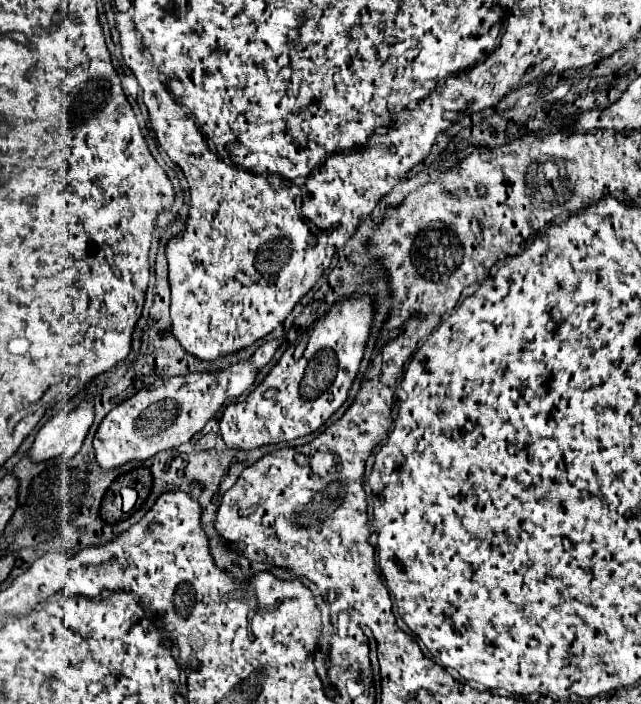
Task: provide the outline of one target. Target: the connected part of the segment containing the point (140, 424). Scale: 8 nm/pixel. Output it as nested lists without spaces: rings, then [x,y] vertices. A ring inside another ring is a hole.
[[[280,341],[262,343],[250,361],[242,361],[220,373],[188,373],[184,377],[158,379],[156,385],[140,389],[134,397],[116,405],[98,425],[94,435],[94,457],[102,469],[116,469],[132,459],[150,459],[160,451],[174,449],[188,443],[218,411],[220,407],[240,397],[254,385],[256,371],[270,363]]]

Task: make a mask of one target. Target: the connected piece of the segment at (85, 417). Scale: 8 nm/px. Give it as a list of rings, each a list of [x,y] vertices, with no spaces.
[[[82,403],[76,411],[58,412],[36,433],[30,447],[30,461],[58,459],[70,443],[82,445],[92,421],[94,409],[90,403]]]

